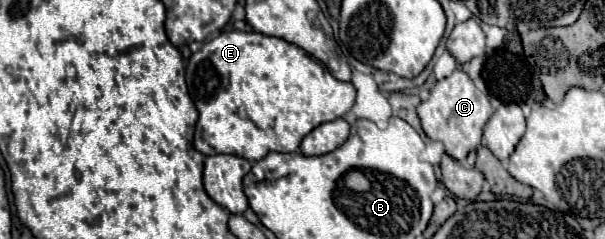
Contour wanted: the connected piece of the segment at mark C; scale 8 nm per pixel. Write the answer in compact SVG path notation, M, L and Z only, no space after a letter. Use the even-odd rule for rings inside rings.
M453 71L449 77L437 81L431 91L431 97L417 107L425 135L431 141L439 141L445 147L445 153L455 161L465 161L467 153L481 143L483 127L493 115L491 103L485 93L481 93L473 81L463 71Z

